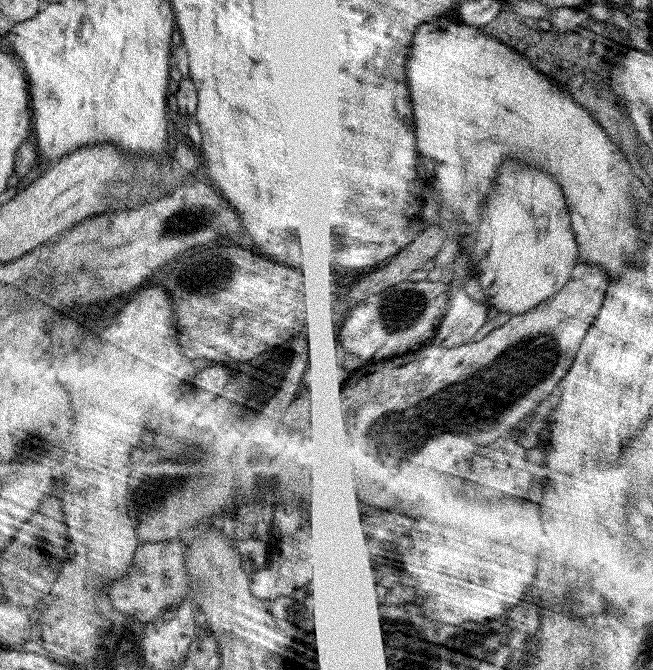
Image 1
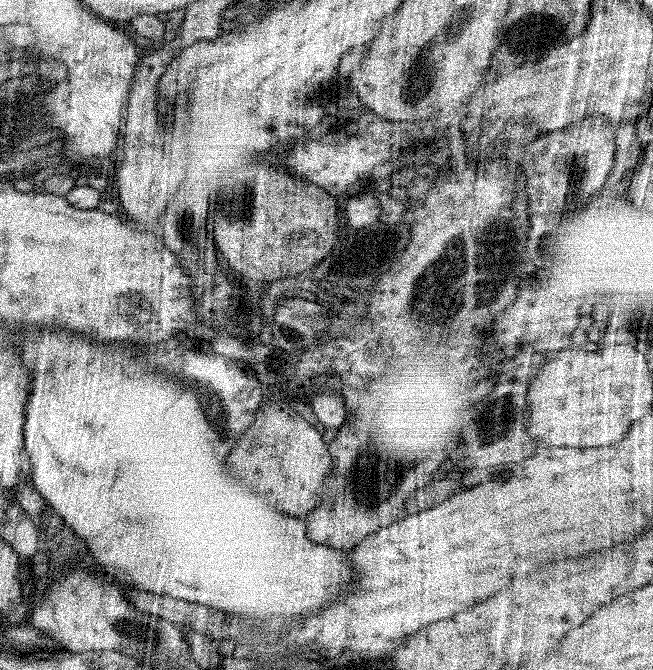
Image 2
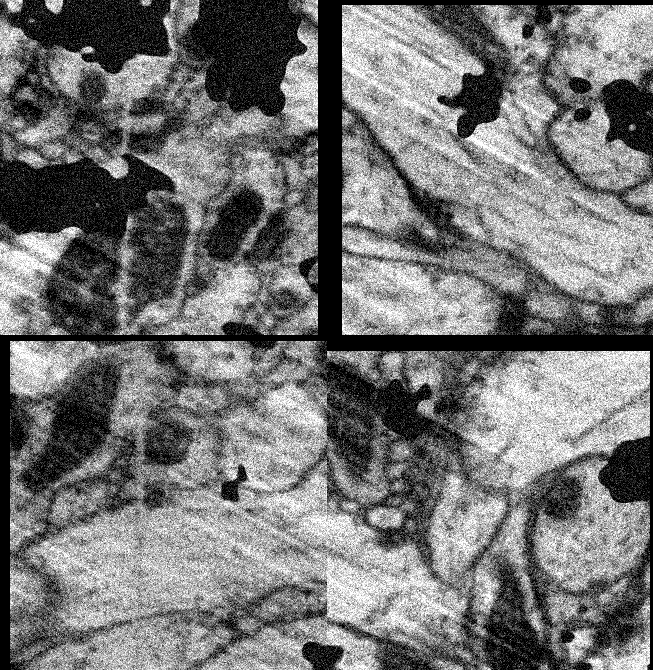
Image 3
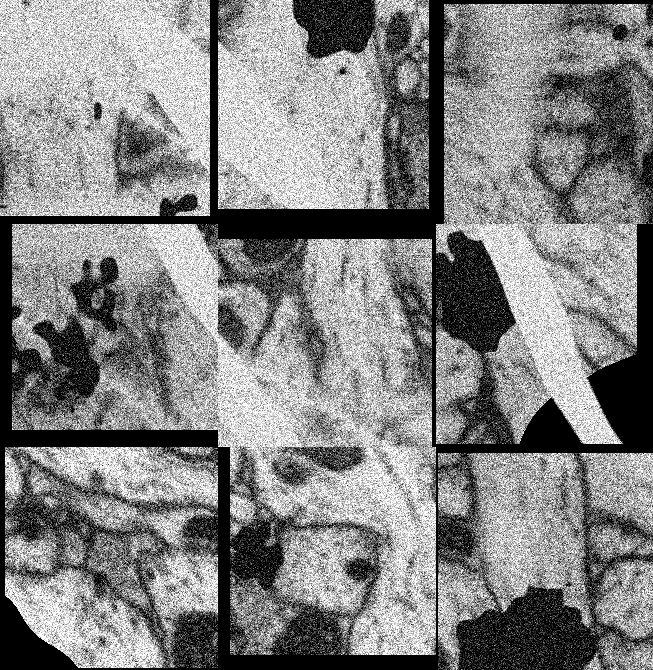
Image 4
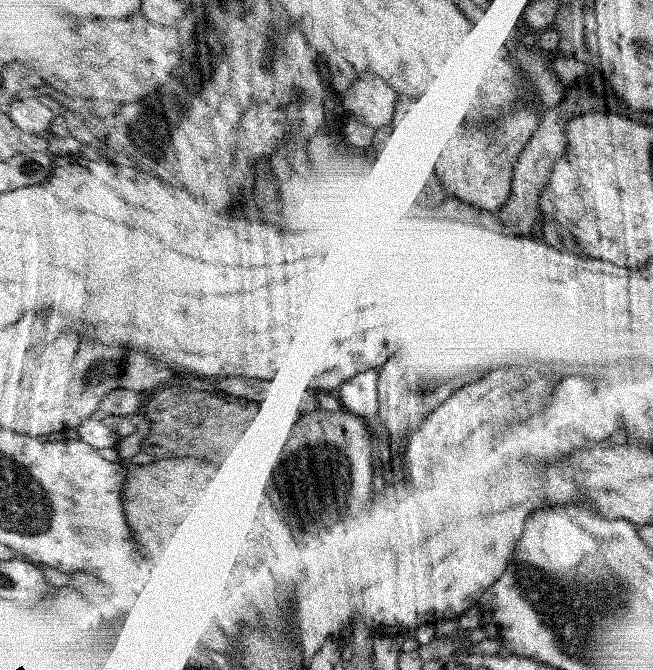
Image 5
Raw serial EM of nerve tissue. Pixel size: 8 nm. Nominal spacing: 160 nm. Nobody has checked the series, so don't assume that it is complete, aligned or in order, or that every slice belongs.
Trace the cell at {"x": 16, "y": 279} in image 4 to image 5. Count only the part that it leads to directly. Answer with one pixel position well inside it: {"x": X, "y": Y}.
{"x": 81, "y": 58}

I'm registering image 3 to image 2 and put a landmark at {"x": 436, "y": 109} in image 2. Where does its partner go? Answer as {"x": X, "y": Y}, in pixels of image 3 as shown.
{"x": 113, "y": 94}

